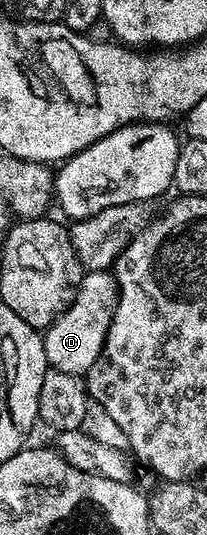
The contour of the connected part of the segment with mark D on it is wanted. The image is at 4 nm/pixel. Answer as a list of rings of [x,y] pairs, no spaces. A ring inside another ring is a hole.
[[[100,270],[83,272],[81,281],[77,282],[73,290],[72,300],[44,331],[42,342],[47,366],[65,373],[84,375],[88,372],[92,363],[96,363],[96,359],[102,353],[117,302],[118,285],[114,281],[113,272]]]

